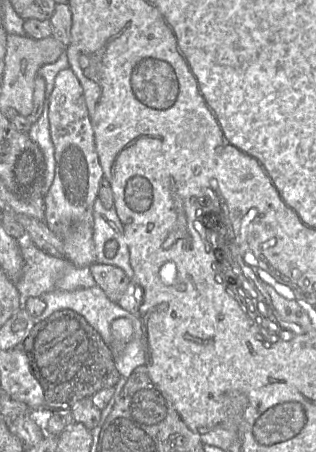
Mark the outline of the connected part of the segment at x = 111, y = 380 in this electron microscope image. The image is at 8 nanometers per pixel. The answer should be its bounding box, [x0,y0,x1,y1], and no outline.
[23,309,120,412]

